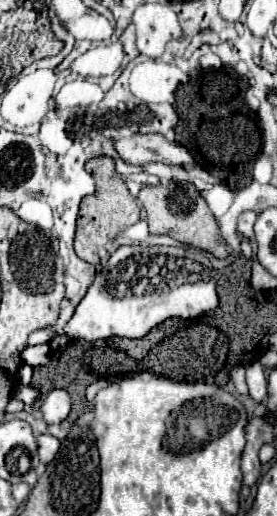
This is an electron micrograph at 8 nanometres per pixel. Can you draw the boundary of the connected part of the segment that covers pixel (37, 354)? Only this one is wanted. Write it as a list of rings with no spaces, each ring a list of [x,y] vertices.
[[[48,344],[28,346],[20,355],[25,364],[32,368],[47,365],[50,361],[50,347]]]

